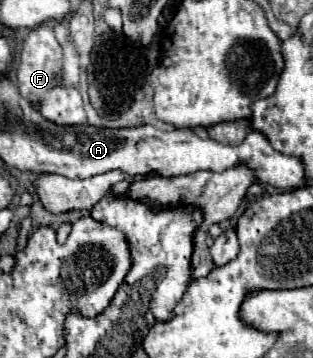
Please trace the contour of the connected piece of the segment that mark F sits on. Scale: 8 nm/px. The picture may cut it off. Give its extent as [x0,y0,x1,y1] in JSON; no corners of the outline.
[17,26,85,126]

